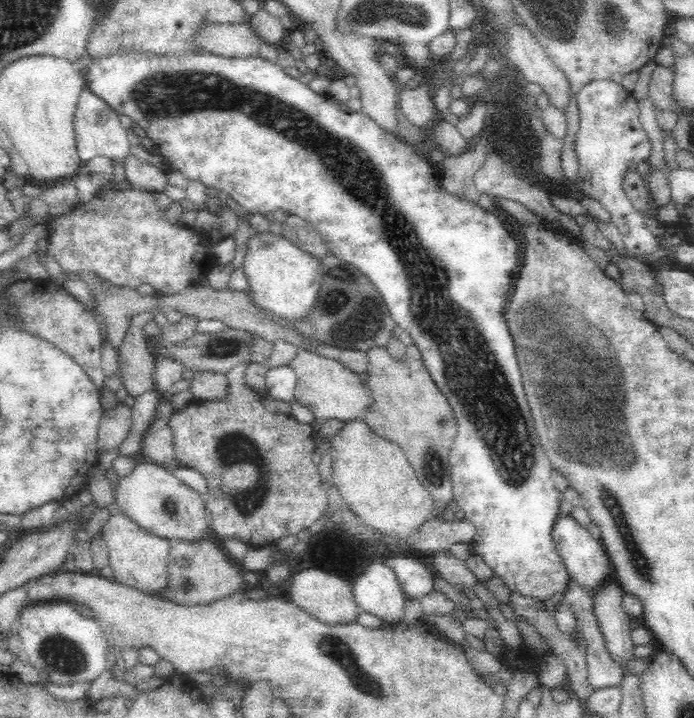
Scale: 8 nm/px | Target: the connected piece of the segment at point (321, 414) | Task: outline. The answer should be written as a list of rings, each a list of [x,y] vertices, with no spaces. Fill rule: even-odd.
[[[299,348],[286,365],[295,376],[294,402],[314,414],[316,420],[324,422],[328,418],[342,418],[348,422],[360,418],[364,412],[368,391],[363,386],[363,377],[350,372],[338,361],[310,349]]]

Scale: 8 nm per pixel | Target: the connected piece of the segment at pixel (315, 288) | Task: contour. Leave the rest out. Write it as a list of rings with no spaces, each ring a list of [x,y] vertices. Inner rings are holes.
[[[254,230],[245,244],[242,272],[248,280],[247,293],[255,304],[260,304],[268,312],[286,317],[301,317],[310,307],[320,290],[323,277],[321,259],[302,250],[282,233]]]

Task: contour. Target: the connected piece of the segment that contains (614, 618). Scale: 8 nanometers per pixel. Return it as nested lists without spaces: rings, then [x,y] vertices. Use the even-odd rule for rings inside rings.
[[[609,581],[593,602],[611,658],[622,663],[630,660],[630,652],[635,647],[630,638],[630,618],[622,610],[623,594],[618,585]]]

